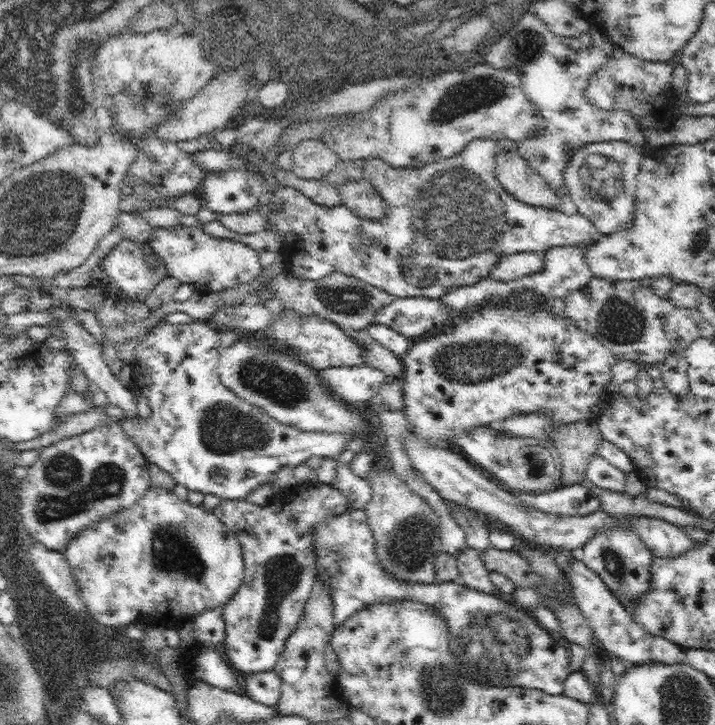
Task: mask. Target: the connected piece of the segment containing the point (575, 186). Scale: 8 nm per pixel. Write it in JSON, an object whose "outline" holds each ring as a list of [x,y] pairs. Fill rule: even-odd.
{"outline":[[[624,140],[586,144],[570,156],[562,172],[562,181],[568,189],[568,196],[578,207],[578,213],[590,219],[601,234],[625,229],[633,223],[637,177],[645,157],[644,148]]]}

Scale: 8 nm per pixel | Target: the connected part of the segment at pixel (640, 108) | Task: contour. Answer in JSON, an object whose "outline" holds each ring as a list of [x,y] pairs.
{"outline":[[[615,47],[608,54],[608,60],[602,64],[602,68],[598,68],[598,72],[594,72],[590,76],[588,88],[586,88],[586,99],[605,111],[612,109],[630,111],[630,115],[634,115],[634,118],[638,119],[640,127],[643,129],[662,128],[662,124],[666,120],[656,120],[654,116],[648,116],[648,114],[658,110],[658,106],[654,104],[656,100],[664,102],[664,100],[660,100],[660,98],[664,98],[664,92],[666,92],[666,100],[672,98],[673,68],[666,61],[646,62]]]}

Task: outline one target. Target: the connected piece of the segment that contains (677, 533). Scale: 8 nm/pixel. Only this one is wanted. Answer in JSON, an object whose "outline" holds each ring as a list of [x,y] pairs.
{"outline":[[[642,516],[634,523],[635,532],[656,557],[676,558],[678,554],[696,546],[696,541],[686,531],[682,531],[682,527],[671,522]]]}

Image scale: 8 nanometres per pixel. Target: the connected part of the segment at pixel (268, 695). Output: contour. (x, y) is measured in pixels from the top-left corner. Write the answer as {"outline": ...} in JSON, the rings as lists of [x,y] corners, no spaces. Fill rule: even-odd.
{"outline":[[[273,671],[250,674],[246,678],[246,688],[242,692],[252,700],[275,707],[277,707],[280,693],[280,678]]]}

